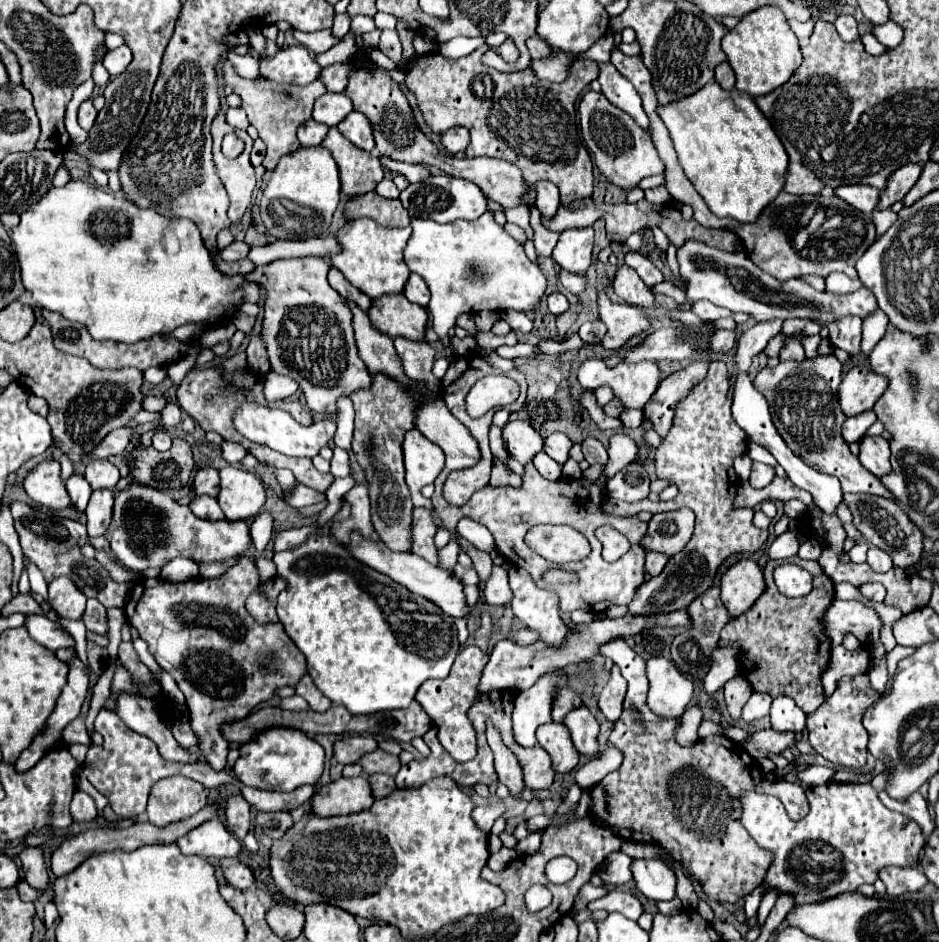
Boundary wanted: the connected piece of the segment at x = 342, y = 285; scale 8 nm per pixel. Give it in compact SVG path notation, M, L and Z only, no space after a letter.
M331 267L331 271L329 271L329 285L331 285L341 297L355 301L363 311L367 311L367 309L371 307L371 299L367 299L367 295L363 295L359 289L355 289L355 287L343 277L343 273L341 273L339 269L335 269L335 267Z

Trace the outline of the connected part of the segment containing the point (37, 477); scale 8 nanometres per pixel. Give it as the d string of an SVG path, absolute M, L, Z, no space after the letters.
M47 459L39 463L23 481L23 487L29 499L37 505L47 509L59 511L71 507L71 499L67 495L65 483L61 481L61 467L59 461Z

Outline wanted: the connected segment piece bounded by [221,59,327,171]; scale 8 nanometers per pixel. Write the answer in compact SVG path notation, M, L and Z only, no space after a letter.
M229 59L223 61L221 69L223 69L225 85L233 87L233 91L241 97L241 107L245 109L248 120L259 131L259 137L267 145L263 167L267 171L273 171L277 161L285 153L291 153L291 151L295 151L299 147L297 127L311 119L313 103L315 103L317 97L321 97L327 91L325 85L319 79L309 83L309 85L303 85L303 87L295 87L295 85L287 85L287 83L271 83L271 79L263 79L263 77L243 79L241 75L237 75L237 71L235 71L235 67L233 67L233 63Z

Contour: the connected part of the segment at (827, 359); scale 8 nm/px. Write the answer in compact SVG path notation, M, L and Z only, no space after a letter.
M835 355L805 359L801 363L781 361L775 369L761 369L753 381L755 389L769 403L775 429L791 447L791 451L799 455L809 467L815 467L827 475L835 475L841 481L843 493L871 493L897 501L887 491L887 487L883 487L881 479L859 463L841 437L841 425L847 421L847 417L843 415L837 399L839 383L841 363L835 359Z

